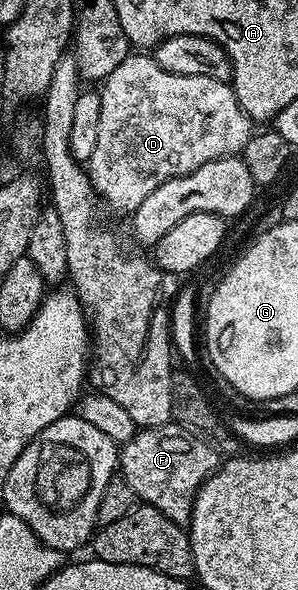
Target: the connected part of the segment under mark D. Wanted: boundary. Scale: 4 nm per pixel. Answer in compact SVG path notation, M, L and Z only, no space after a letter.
M131 52L103 79L99 86L101 111L99 112L99 140L95 152L87 163L89 182L98 199L117 214L132 215L133 211L169 178L178 178L211 160L242 153L251 137L251 119L245 115L229 82L211 80L211 76L175 76L159 68L145 52Z

